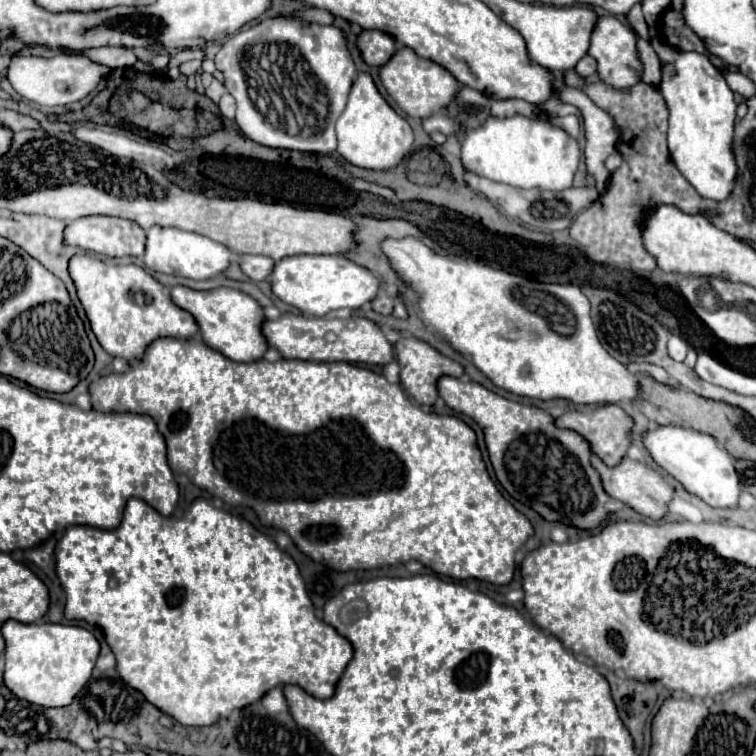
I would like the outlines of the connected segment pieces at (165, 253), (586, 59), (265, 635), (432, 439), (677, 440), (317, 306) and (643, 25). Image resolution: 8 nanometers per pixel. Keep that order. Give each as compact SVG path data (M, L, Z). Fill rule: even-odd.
M153 226L147 230L147 250L145 250L145 264L163 274L171 276L185 276L193 280L209 280L223 274L229 266L231 250L225 244L219 244L207 236L185 232L179 228L161 228Z
M587 54L587 56L583 56L583 58L577 62L575 70L577 70L583 78L587 78L587 76L591 76L591 74L597 70L597 62Z
M129 498L123 512L123 520L113 530L99 530L93 526L69 526L65 528L63 536L55 546L55 570L67 594L65 618L85 620L91 626L99 626L117 658L119 676L131 688L139 690L151 704L155 704L159 710L173 716L185 726L211 726L221 718L227 718L235 708L245 708L247 704L261 700L261 696L271 690L271 686L297 684L315 698L329 698L333 694L335 682L341 678L343 670L347 668L347 662L351 660L351 644L347 642L347 638L343 638L333 626L317 620L295 560L287 552L279 550L273 538L259 532L251 522L221 508L215 508L213 502L205 498L197 498L181 518L165 518L147 502L139 498Z
M157 338L153 340L143 358L129 366L127 372L107 374L95 380L89 386L91 406L99 412L133 412L147 414L155 420L167 442L167 460L173 472L185 474L193 484L207 490L211 496L219 496L231 506L247 504L255 508L263 526L275 526L285 530L297 548L311 556L317 562L325 562L335 570L369 570L385 564L399 564L409 560L419 560L427 568L437 574L449 578L477 578L491 584L509 584L513 580L515 570L515 552L525 544L525 540L533 534L533 526L529 520L509 504L493 480L487 474L487 468L481 460L481 452L477 448L475 432L455 416L441 416L435 412L425 412L417 404L413 404L399 384L391 384L385 376L359 368L347 362L305 362L305 360L277 360L269 362L265 358L255 362L233 362L225 358L221 352L209 348L201 342L201 338Z
M665 424L665 426L655 426L645 430L641 438L651 458L665 472L669 472L677 482L681 482L689 494L701 498L703 502L715 508L731 508L737 504L741 486L733 466L733 458L725 448L717 444L713 436L681 424Z
M301 254L299 258L283 258L275 264L275 270L271 274L271 286L273 294L279 300L299 308L303 314L325 316L341 308L357 310L363 304L371 302L381 288L381 278L355 262L347 262L347 258L343 256Z
M635 5L631 11L628 12L627 18L630 18L630 20L627 19L630 27L635 31L635 33L640 37L644 38L645 40L649 39L648 35L648 25L644 19L643 13L642 13L642 6L641 5Z

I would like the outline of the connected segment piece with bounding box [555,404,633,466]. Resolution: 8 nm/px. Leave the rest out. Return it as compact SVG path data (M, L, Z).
M605 404L605 406L591 408L589 412L569 410L555 420L555 426L575 430L577 434L581 434L589 442L593 454L597 454L607 466L617 466L629 448L629 428L633 426L633 420L619 406Z

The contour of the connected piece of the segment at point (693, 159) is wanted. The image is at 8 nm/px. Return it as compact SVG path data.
M651 40L661 60L659 92L669 110L669 152L679 172L691 186L711 200L723 200L731 192L737 166L731 154L731 134L735 124L735 98L719 70L705 54L679 50L663 40Z

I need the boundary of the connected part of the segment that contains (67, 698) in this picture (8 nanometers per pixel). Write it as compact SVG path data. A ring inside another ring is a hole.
M5 620L1 634L5 638L3 682L11 692L25 692L27 702L55 702L55 708L69 706L75 694L89 682L99 654L99 642L89 630L71 624L23 624L17 620Z

